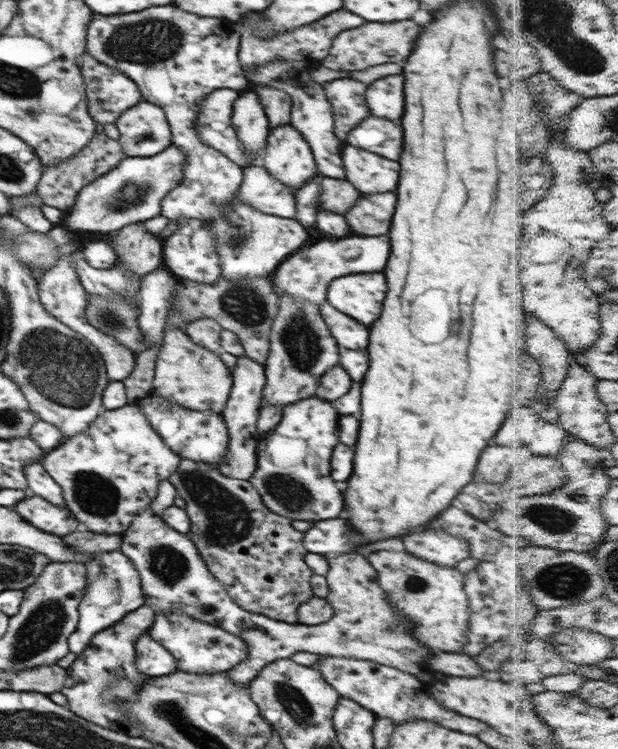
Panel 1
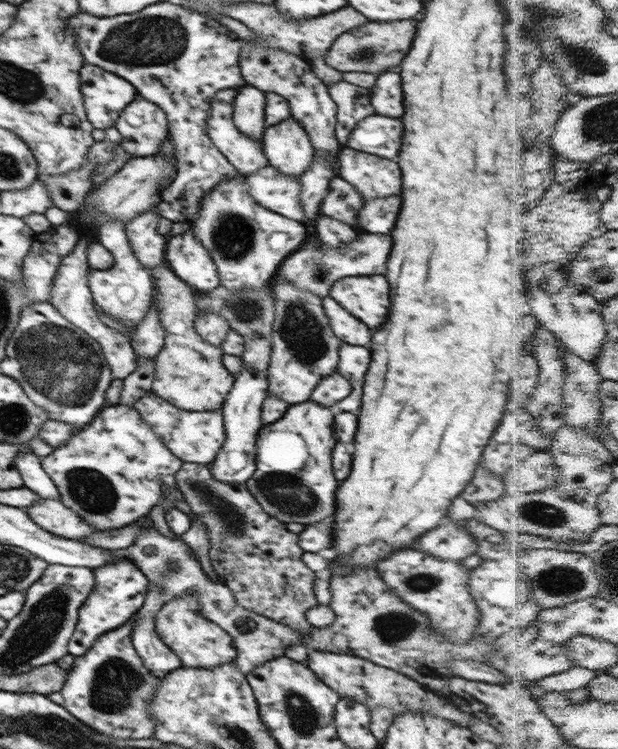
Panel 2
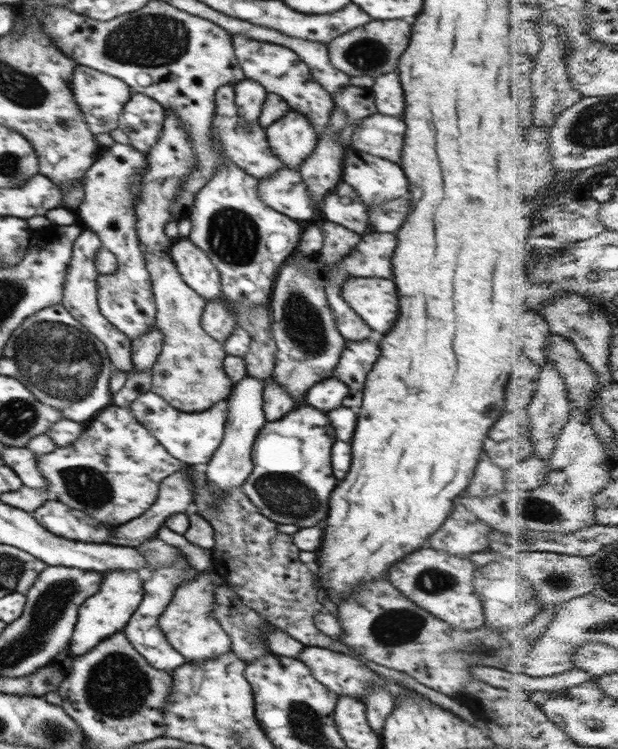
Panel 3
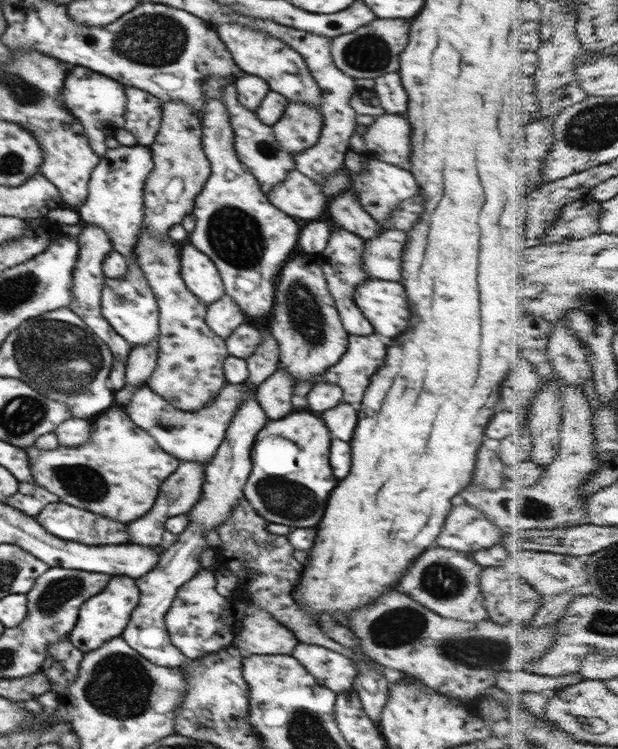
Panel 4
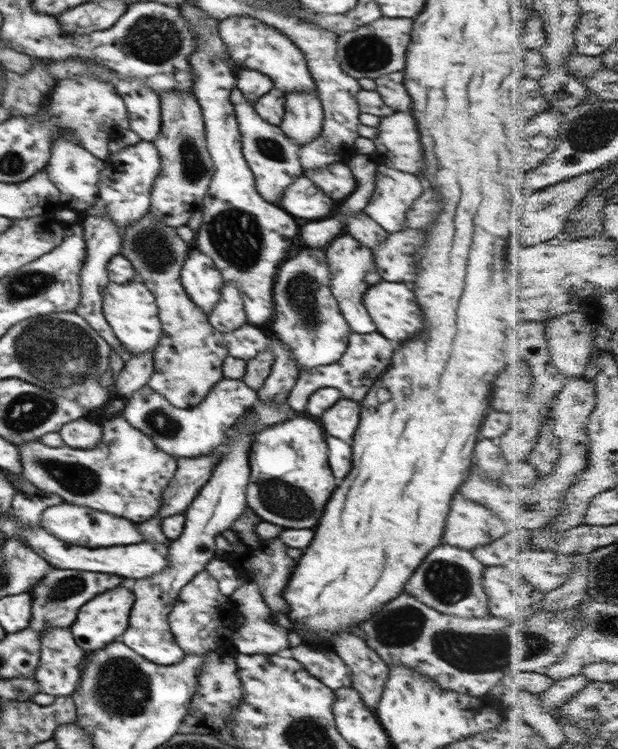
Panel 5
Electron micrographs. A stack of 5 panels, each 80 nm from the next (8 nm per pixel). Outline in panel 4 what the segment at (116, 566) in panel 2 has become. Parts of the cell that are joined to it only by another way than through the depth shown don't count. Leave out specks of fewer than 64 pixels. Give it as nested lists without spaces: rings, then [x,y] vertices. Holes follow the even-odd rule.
[[[118,575],[110,579],[100,594],[86,600],[82,604],[77,616],[77,623],[68,634],[71,643],[84,653],[96,650],[105,642],[122,636],[125,626],[130,622],[133,610],[139,604],[140,589],[137,579]]]

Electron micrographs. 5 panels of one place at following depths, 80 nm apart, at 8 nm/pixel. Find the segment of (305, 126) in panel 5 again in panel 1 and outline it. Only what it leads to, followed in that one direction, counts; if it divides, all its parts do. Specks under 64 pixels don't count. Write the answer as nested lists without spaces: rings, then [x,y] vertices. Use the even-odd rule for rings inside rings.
[[[290,124],[272,129],[265,148],[265,169],[290,188],[302,188],[317,173],[311,146]]]

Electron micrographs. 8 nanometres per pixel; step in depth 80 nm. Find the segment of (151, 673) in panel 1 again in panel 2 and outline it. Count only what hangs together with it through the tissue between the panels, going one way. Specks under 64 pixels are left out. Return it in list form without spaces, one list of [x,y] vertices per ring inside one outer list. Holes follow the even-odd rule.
[[[159,584],[148,586],[144,605],[137,612],[140,620],[134,625],[132,644],[143,665],[154,675],[162,676],[182,667],[180,658],[162,642],[155,631],[155,614],[166,604]]]

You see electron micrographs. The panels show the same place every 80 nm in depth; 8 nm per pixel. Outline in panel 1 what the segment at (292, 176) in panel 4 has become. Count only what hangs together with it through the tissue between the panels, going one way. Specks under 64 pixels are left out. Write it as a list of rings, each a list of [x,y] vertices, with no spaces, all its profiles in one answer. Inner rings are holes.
[[[255,164],[243,169],[243,179],[237,190],[237,198],[246,206],[252,206],[264,214],[294,219],[295,189],[282,184],[265,167]]]

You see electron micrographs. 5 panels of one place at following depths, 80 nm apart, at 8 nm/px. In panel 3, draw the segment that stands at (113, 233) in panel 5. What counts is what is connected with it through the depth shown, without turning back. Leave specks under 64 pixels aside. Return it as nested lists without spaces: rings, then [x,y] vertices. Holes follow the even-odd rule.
[[[84,229],[73,242],[72,260],[67,267],[63,284],[61,304],[78,321],[83,324],[88,332],[92,333],[106,347],[108,357],[112,361],[114,370],[129,372],[133,370],[131,340],[118,330],[100,311],[97,301],[97,276],[96,253],[102,248],[99,235],[90,229]]]

